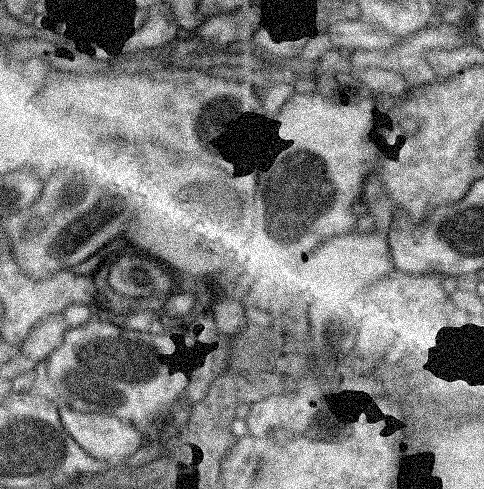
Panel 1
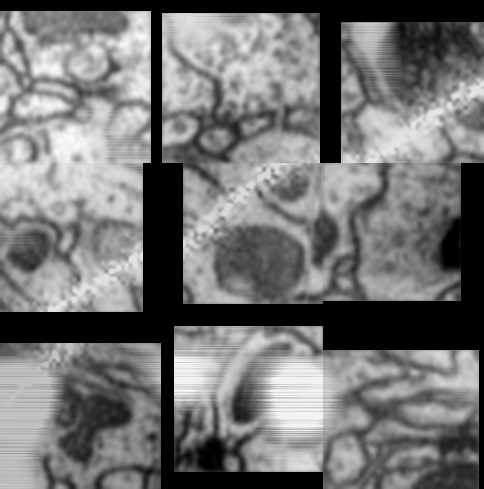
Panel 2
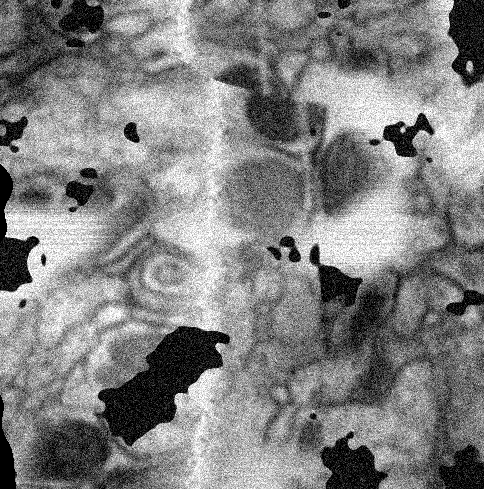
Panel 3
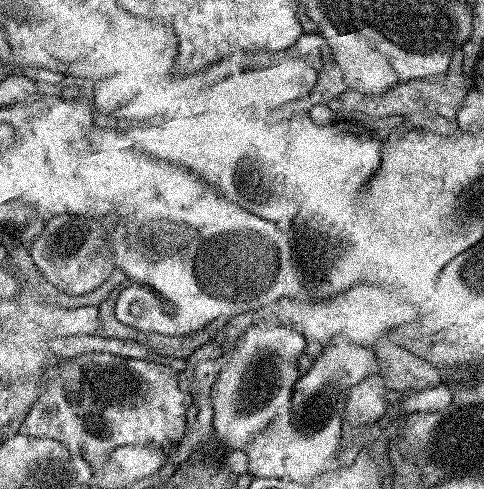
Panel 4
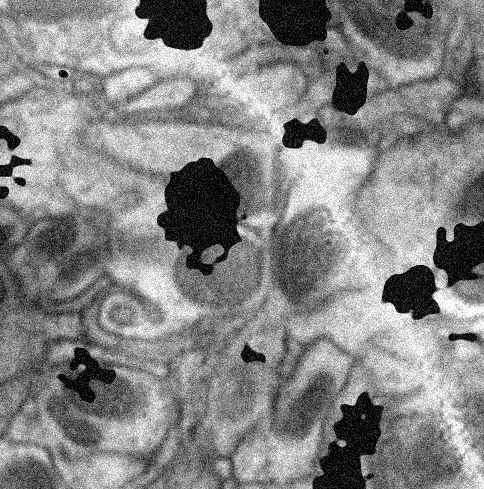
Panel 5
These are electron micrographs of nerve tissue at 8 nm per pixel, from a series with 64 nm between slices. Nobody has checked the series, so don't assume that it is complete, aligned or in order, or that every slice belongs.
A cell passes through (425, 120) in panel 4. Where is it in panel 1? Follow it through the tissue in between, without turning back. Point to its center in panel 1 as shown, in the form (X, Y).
(383, 84)

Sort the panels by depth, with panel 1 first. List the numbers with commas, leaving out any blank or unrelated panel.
1, 3, 5, 4, 2

